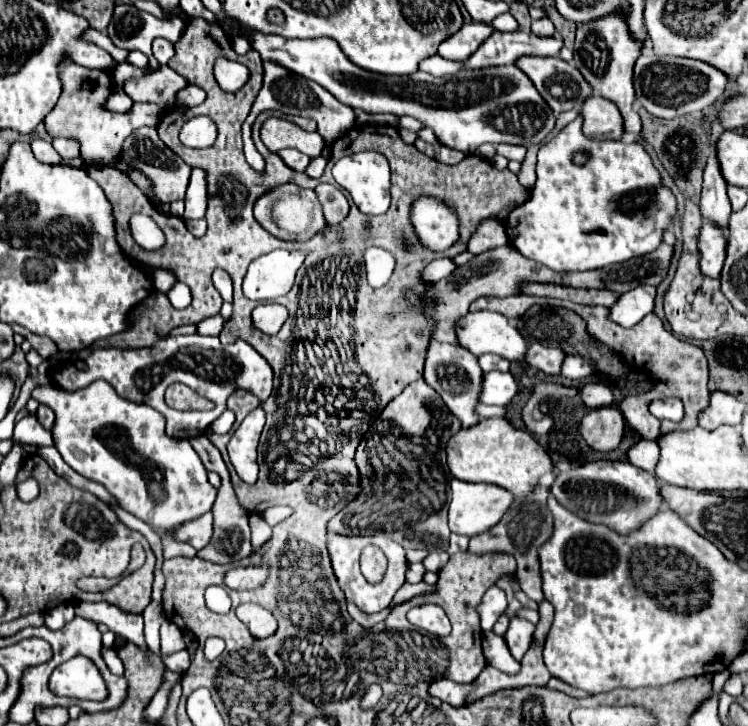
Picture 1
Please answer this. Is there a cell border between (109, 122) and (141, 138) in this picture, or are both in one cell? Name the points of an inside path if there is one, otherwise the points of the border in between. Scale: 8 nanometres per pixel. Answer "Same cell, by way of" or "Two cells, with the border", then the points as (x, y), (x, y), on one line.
Two cells, with the border (107, 165), (119, 157), (120, 149), (123, 148), (123, 142), (129, 137), (129, 134), (132, 134), (136, 129), (144, 127), (155, 127), (156, 129)

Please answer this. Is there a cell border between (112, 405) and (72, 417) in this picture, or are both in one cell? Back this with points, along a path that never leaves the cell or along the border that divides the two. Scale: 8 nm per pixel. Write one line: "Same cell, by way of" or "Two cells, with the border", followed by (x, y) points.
Same cell, by way of (104, 419), (89, 415)

